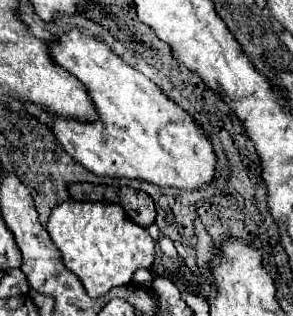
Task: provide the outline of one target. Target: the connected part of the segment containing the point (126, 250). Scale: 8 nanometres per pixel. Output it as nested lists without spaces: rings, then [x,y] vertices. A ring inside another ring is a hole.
[[[65,201],[51,211],[47,231],[61,251],[65,267],[81,279],[89,297],[105,295],[111,287],[129,285],[133,271],[151,267],[155,259],[155,243],[149,233],[133,223],[117,203]]]

